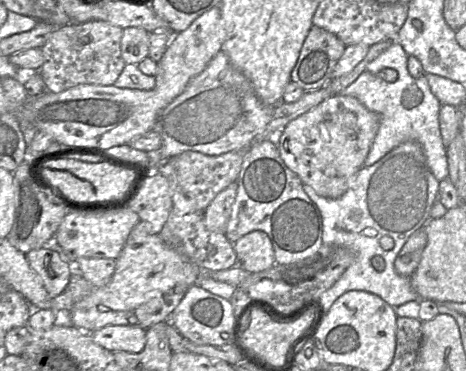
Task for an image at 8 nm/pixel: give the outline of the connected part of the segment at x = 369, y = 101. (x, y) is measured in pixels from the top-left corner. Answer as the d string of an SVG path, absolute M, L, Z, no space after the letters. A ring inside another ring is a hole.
M394 42L371 61L361 74L331 79L324 87L330 91L331 96L343 94L357 98L367 109L379 116L379 129L365 159L365 167L378 162L397 146L412 141L420 145L431 173L440 182L449 175L446 147L439 125L442 104L432 93L425 75L420 78L410 75L407 68L408 57L401 44ZM384 68L397 71L398 78L395 82L384 81L376 75Z

